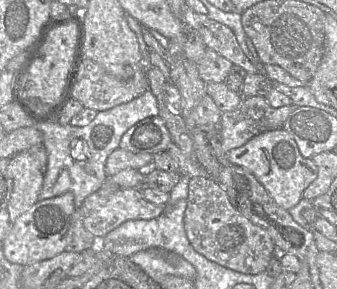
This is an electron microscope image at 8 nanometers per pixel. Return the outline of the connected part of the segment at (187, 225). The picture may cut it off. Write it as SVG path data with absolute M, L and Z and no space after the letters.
M192 177L189 180L184 228L196 252L210 261L240 273L265 272L271 257L276 255L276 246L268 232L240 213L231 204L226 191L208 177Z

